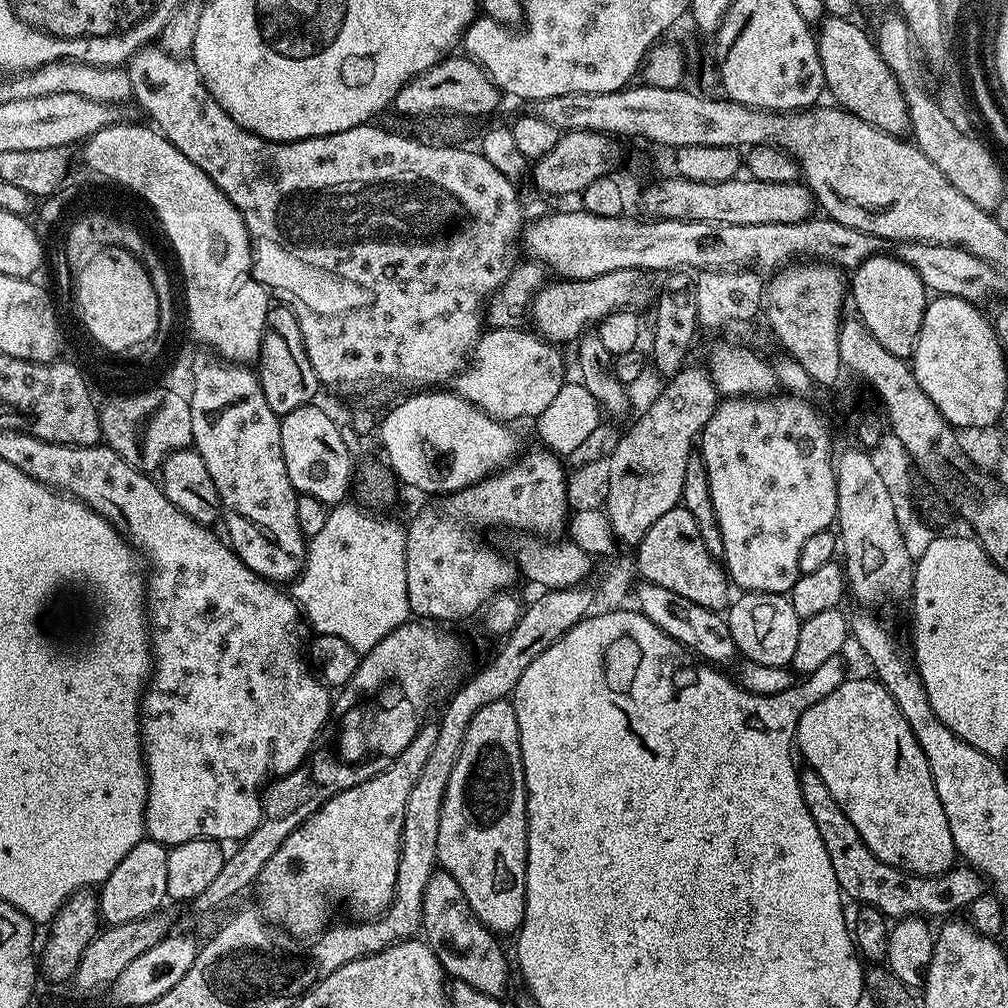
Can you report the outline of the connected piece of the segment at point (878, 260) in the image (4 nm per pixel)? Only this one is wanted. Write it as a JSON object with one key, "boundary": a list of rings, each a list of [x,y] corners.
{"boundary":[[[886,252],[866,258],[851,273],[850,300],[856,303],[855,315],[879,344],[895,357],[911,357],[928,301],[927,288],[912,267]]]}

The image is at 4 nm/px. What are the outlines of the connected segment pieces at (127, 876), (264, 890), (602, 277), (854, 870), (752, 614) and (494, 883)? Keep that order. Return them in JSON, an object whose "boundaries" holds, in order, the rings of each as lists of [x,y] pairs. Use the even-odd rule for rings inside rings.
{"boundaries":[[[[147,838],[138,842],[114,870],[110,870],[110,878],[106,878],[98,888],[98,903],[100,918],[105,925],[134,922],[136,919],[146,919],[159,913],[160,907],[168,900],[166,890],[166,858],[168,848],[163,844]]],[[[421,723],[416,736],[410,742],[410,746],[406,746],[406,750],[402,750],[398,755],[391,757],[389,768],[384,768],[380,773],[369,775],[366,782],[362,782],[358,786],[350,786],[343,788],[334,798],[327,800],[318,811],[306,821],[300,824],[292,831],[290,838],[286,838],[286,842],[282,842],[282,846],[278,846],[278,850],[274,850],[274,858],[270,858],[270,862],[266,862],[266,866],[262,866],[260,877],[254,885],[254,892],[260,896],[259,909],[267,917],[270,917],[273,925],[279,926],[290,935],[297,938],[311,938],[324,931],[329,923],[328,911],[331,910],[332,904],[348,904],[348,908],[353,912],[356,918],[375,918],[385,911],[391,905],[392,896],[396,893],[396,875],[398,874],[398,862],[400,861],[400,839],[402,838],[402,830],[404,829],[404,815],[406,814],[406,806],[410,798],[410,790],[418,782],[418,778],[424,769],[426,758],[430,758],[430,750],[434,750],[434,742],[438,738],[438,727],[435,723]]],[[[623,268],[610,274],[598,274],[598,278],[585,280],[566,280],[556,278],[545,283],[544,287],[532,299],[530,320],[533,320],[535,331],[545,340],[561,342],[575,341],[585,331],[587,324],[599,325],[612,312],[621,310],[641,310],[653,303],[652,284],[641,269]]],[[[807,766],[801,767],[798,775],[802,804],[810,810],[814,826],[818,826],[818,838],[822,838],[822,846],[826,846],[830,866],[834,866],[834,878],[838,878],[840,891],[849,901],[857,900],[857,905],[877,908],[892,920],[915,915],[947,917],[957,913],[954,911],[958,909],[967,909],[987,891],[985,877],[971,865],[958,864],[938,876],[918,876],[882,862],[868,849],[866,842],[862,842],[858,830],[854,830],[854,822],[850,822],[842,806],[834,802],[834,794],[830,794],[820,775]]],[[[744,592],[735,600],[736,597],[727,609],[726,619],[737,653],[744,660],[753,660],[762,666],[788,668],[798,646],[798,630],[802,623],[800,616],[794,614],[791,599],[779,592]]],[[[511,699],[483,704],[474,714],[464,735],[454,768],[444,790],[436,842],[436,859],[443,871],[449,872],[462,886],[466,902],[491,932],[515,933],[524,920],[526,862],[528,861],[528,795],[524,789],[524,767],[520,753],[518,718]]]]}

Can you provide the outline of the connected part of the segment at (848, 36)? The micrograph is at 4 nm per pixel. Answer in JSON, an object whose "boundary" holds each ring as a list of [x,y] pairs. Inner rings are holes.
{"boundary":[[[825,15],[818,25],[819,60],[822,62],[824,87],[827,95],[832,95],[836,99],[833,101],[844,111],[862,118],[862,122],[866,122],[883,132],[888,132],[892,136],[903,137],[909,131],[908,107],[898,78],[894,78],[890,66],[886,66],[882,54],[876,49],[875,39],[869,33],[867,36],[854,21],[855,19],[846,16]]]}

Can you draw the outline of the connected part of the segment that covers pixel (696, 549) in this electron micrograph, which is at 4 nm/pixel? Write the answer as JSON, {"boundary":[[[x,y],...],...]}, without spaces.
{"boundary":[[[683,506],[674,507],[662,514],[662,518],[658,518],[658,522],[646,530],[635,552],[636,568],[645,581],[664,586],[675,594],[682,594],[699,606],[720,610],[729,603],[730,581],[727,571],[723,563],[707,550],[698,530],[698,522],[694,522],[694,514],[690,514],[690,510]]]}

